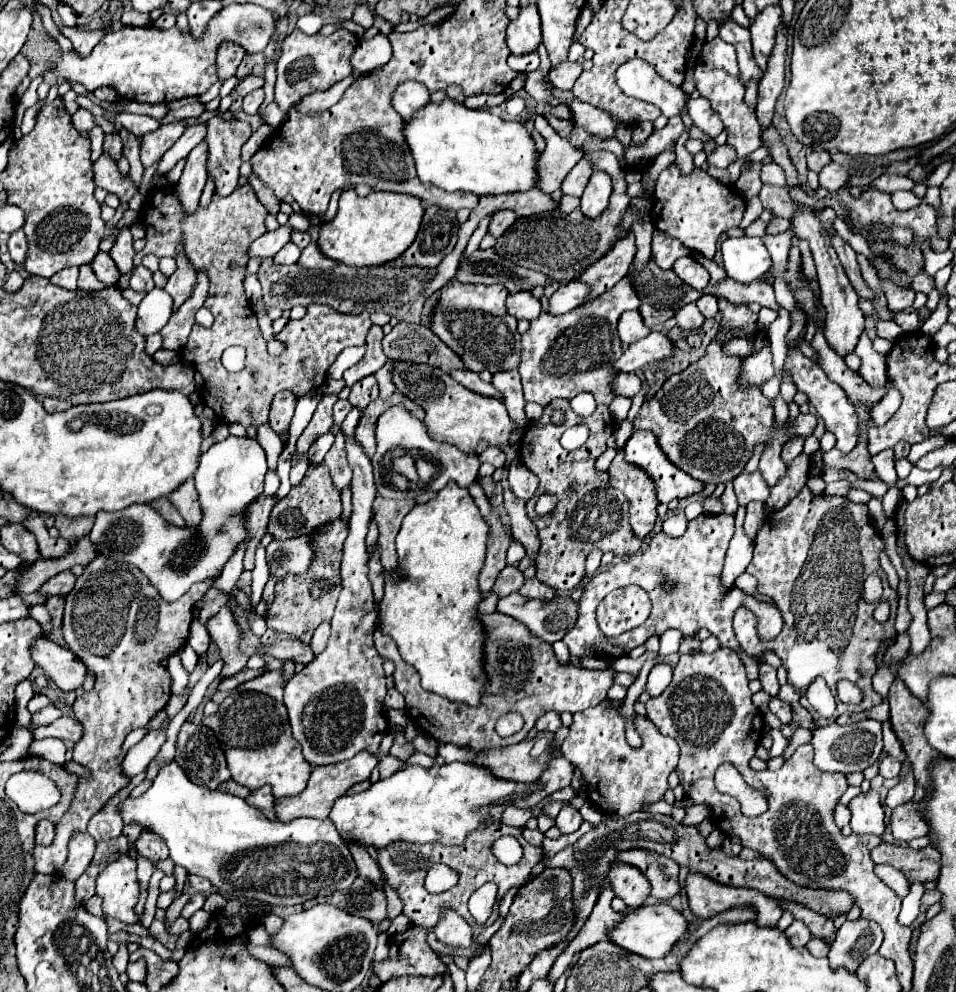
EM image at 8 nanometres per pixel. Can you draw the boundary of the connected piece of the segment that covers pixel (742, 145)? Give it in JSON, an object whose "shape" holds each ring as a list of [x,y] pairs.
{"shape":[[[720,36],[704,42],[694,68],[694,82],[700,96],[708,98],[712,108],[720,114],[724,126],[728,128],[728,144],[736,148],[738,158],[746,158],[750,152],[754,152],[760,146],[760,124],[756,120],[754,110],[750,110],[744,104],[744,86],[740,84],[738,78],[734,46],[726,44]]]}

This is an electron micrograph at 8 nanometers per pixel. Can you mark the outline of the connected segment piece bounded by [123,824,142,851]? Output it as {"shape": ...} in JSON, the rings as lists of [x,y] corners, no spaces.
{"shape":[[[137,824],[124,826],[123,834],[127,837],[127,839],[129,841],[129,849],[130,850],[136,851],[135,841],[137,840],[141,831],[142,831],[142,828]]]}

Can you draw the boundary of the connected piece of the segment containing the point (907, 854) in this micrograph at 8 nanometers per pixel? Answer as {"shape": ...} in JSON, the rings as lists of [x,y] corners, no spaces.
{"shape":[[[882,842],[880,846],[874,848],[872,852],[874,862],[890,862],[890,866],[896,866],[906,874],[910,882],[926,882],[926,880],[936,880],[938,870],[940,870],[940,854],[932,844],[926,848],[914,850],[910,846],[894,846]]]}

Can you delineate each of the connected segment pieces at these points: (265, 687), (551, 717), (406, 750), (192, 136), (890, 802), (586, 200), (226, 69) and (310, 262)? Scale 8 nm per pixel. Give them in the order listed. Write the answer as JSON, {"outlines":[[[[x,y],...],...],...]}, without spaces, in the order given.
{"outlines":[[[[278,670],[278,672],[266,672],[266,674],[262,674],[258,678],[252,678],[252,680],[248,680],[248,682],[244,682],[244,684],[238,686],[240,692],[244,692],[244,690],[264,692],[264,694],[276,698],[278,702],[282,700],[282,688],[284,688],[282,670]]],[[[546,712],[536,722],[536,730],[540,730],[540,732],[544,732],[544,730],[556,732],[560,726],[562,726],[562,722],[560,722],[560,714],[558,712]]],[[[404,732],[394,734],[394,744],[392,744],[392,748],[390,748],[390,754],[396,756],[396,758],[400,758],[402,762],[406,762],[406,758],[408,758],[412,752],[414,752],[414,746],[406,742]]],[[[196,124],[196,126],[186,128],[186,132],[184,132],[184,134],[174,142],[174,146],[162,156],[162,160],[160,160],[158,166],[156,166],[156,172],[168,174],[180,158],[186,158],[188,152],[202,142],[204,136],[206,136],[206,124]]],[[[910,768],[910,772],[904,778],[900,778],[900,782],[894,788],[888,790],[886,806],[896,808],[900,804],[906,804],[914,796],[914,786],[916,786],[916,782],[914,782],[914,774],[912,774],[912,768]]],[[[594,172],[584,194],[582,194],[582,214],[596,220],[598,216],[602,216],[602,212],[606,210],[608,206],[608,198],[612,194],[612,182],[610,182],[610,176],[604,174],[604,172]]],[[[228,40],[218,46],[218,56],[216,56],[216,66],[218,66],[218,76],[220,80],[226,80],[236,74],[236,68],[242,60],[244,52],[238,48],[238,44],[230,44]]],[[[312,240],[304,250],[302,250],[302,256],[300,260],[296,262],[300,268],[306,268],[306,270],[320,270],[320,272],[326,272],[326,270],[332,270],[338,266],[336,260],[330,260],[328,256],[322,256],[320,248],[318,248],[318,242]]]]}

